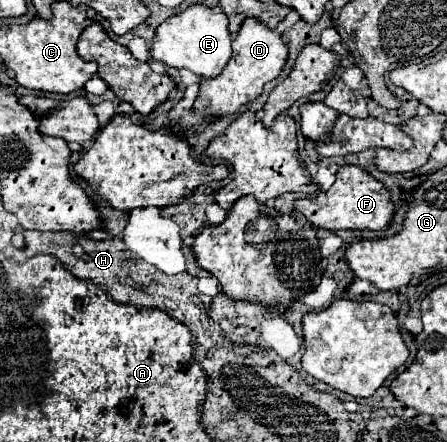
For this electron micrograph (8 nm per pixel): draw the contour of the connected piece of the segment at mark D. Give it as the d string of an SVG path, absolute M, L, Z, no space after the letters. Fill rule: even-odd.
M247 18L241 24L241 30L235 34L233 40L233 56L225 70L217 78L201 78L199 82L199 96L191 112L203 114L205 118L225 118L237 114L245 104L253 102L267 82L277 78L283 64L287 60L287 46L275 30L265 28L259 20Z

